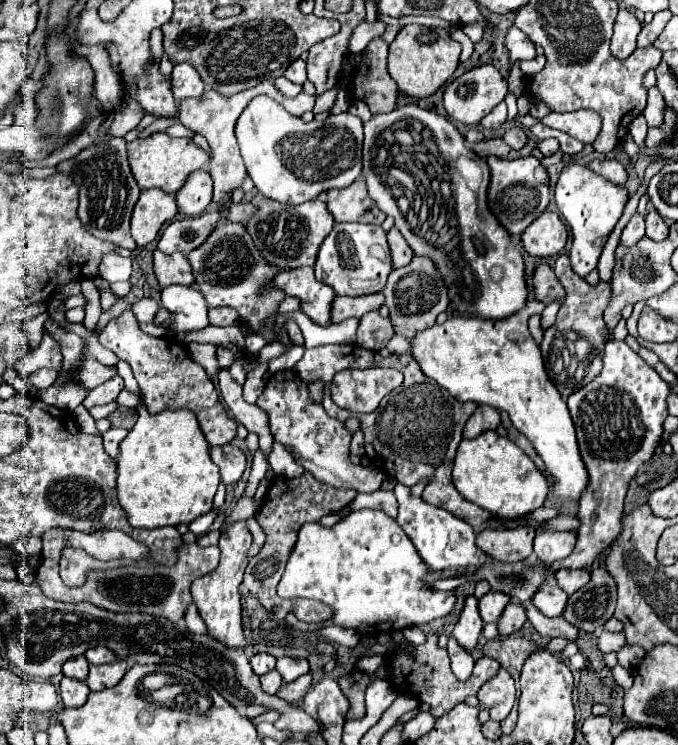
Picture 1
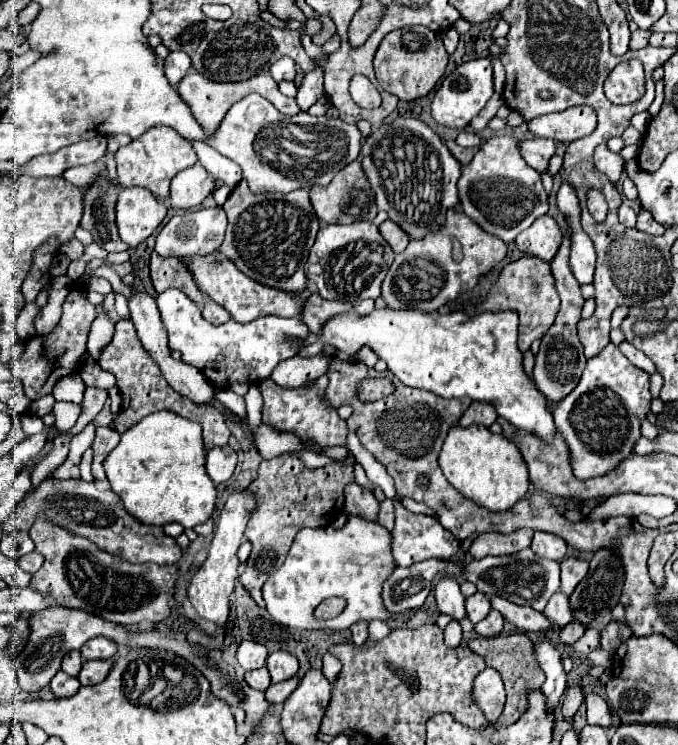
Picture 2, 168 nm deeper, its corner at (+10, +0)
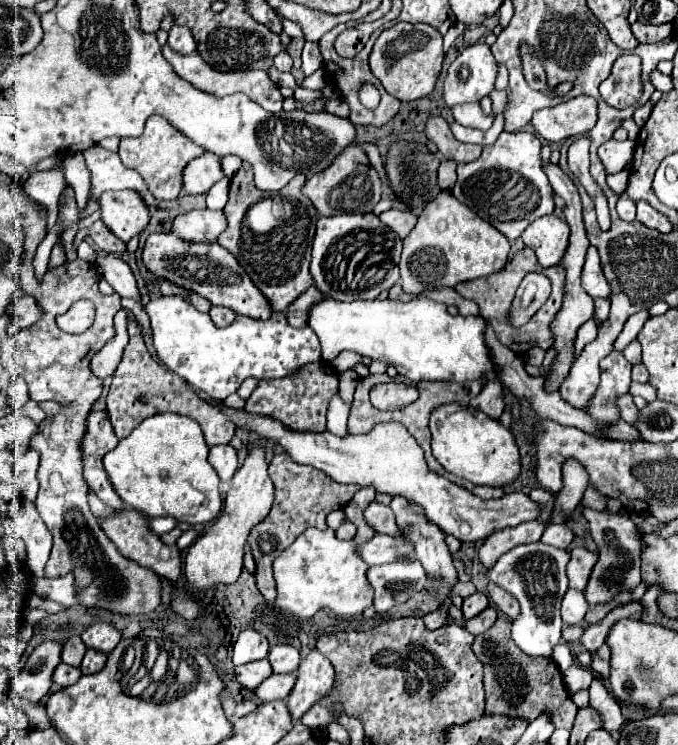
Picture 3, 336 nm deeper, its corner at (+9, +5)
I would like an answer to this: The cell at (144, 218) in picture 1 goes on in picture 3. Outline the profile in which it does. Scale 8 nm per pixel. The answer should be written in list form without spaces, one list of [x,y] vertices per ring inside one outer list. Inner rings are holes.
[[[135,190],[105,192],[99,198],[101,220],[113,230],[117,238],[129,242],[141,234],[149,224],[149,206]]]

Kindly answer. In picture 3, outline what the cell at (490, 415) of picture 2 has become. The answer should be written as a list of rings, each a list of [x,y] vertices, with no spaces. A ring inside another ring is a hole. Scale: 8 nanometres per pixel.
[[[493,380],[483,386],[483,390],[469,402],[471,408],[485,412],[489,418],[497,420],[503,414],[505,402],[503,402],[503,386],[499,380]]]

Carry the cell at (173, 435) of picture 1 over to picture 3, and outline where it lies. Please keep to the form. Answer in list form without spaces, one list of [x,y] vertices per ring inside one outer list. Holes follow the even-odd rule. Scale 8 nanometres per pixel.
[[[161,412],[143,420],[127,438],[119,440],[117,448],[105,454],[103,464],[115,492],[129,508],[135,508],[149,518],[173,516],[177,522],[187,524],[209,524],[219,516],[223,506],[219,478],[223,482],[231,480],[239,466],[233,446],[225,444],[209,450],[201,426],[189,416],[171,412]]]

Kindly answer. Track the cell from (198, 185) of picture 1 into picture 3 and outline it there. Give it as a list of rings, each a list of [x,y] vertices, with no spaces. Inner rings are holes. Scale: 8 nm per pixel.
[[[205,152],[203,156],[191,160],[183,168],[183,194],[197,196],[207,194],[209,188],[223,178],[223,170],[219,164],[219,158],[211,152]]]

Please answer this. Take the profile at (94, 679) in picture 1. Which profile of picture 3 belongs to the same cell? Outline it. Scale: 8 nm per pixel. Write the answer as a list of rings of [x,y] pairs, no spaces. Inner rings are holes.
[[[87,650],[87,652],[85,652],[85,658],[83,658],[83,662],[81,662],[79,668],[81,668],[81,672],[87,676],[87,674],[95,674],[95,672],[103,670],[105,662],[107,662],[107,654],[105,654],[105,652]]]

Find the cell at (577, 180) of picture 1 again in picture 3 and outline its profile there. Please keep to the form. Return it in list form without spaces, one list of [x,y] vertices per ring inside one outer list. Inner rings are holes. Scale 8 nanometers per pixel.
[[[589,246],[587,250],[587,258],[585,258],[585,266],[583,266],[583,276],[581,276],[581,284],[585,288],[585,292],[589,296],[603,296],[609,298],[609,284],[601,272],[601,264],[599,264],[599,254],[595,246]]]

